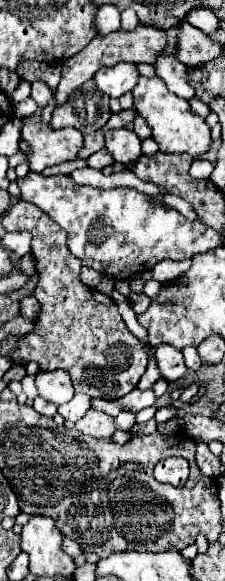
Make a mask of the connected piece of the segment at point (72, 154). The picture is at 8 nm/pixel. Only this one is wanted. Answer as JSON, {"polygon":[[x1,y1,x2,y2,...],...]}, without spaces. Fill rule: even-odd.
{"polygon":[[35,123,23,125,21,135,33,149,29,169,35,173,41,173,45,167,57,163,75,161,83,149,83,135,73,127,53,131,49,125]]}

